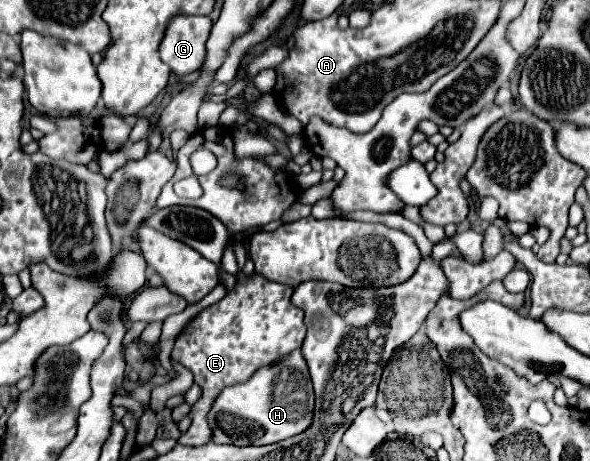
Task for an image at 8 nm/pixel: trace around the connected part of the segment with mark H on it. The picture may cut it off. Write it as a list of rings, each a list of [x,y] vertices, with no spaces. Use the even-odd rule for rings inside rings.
[[[301,349],[283,357],[283,361],[261,367],[247,383],[223,389],[217,397],[209,421],[215,429],[215,443],[233,445],[269,445],[295,437],[311,427],[313,421],[313,385],[303,361]],[[283,371],[283,383],[281,383]]]

